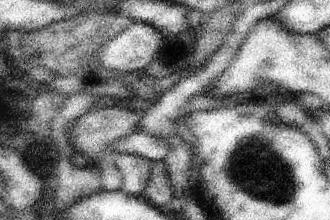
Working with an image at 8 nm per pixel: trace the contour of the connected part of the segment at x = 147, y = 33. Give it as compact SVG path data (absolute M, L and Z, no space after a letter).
M134 21L132 26L106 42L98 60L109 71L138 71L156 58L162 43L163 36L151 24Z

